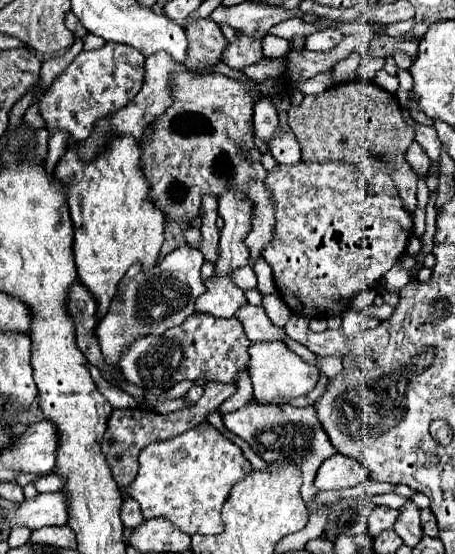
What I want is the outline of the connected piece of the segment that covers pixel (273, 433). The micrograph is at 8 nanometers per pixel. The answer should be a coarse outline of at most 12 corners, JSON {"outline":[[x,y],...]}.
{"outline":[[247,403],[225,413],[231,433],[267,463],[303,473],[313,513],[321,463],[335,453],[315,407]]}

